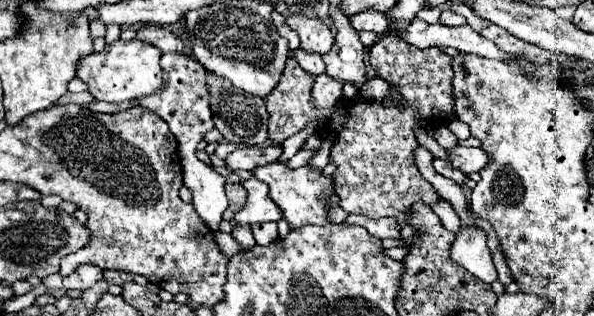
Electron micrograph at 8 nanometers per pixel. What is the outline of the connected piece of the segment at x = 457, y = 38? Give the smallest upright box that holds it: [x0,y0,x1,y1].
[403,19,515,61]

